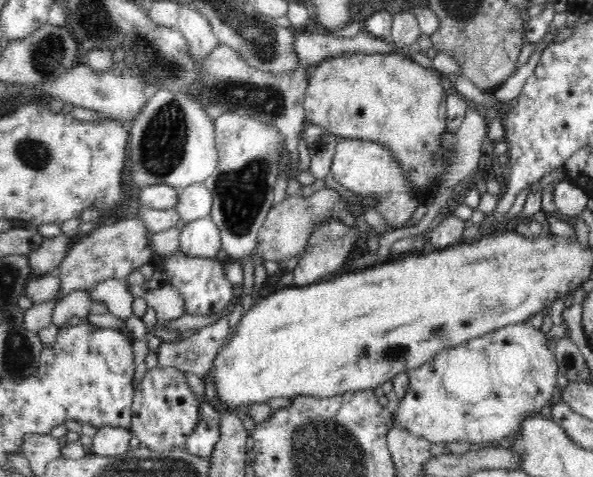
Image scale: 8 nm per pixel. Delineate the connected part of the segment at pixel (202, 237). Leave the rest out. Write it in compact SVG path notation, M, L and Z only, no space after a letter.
M209 218L189 222L180 229L180 250L191 258L214 258L222 248L219 227Z

